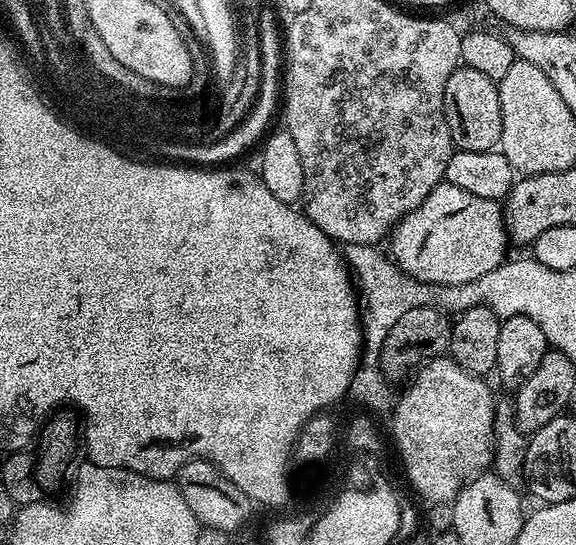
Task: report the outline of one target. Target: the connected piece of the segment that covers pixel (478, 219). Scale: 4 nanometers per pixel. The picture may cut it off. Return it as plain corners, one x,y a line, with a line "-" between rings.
447,183
436,185
434,191
430,191
430,195
426,195
418,207
414,207
414,211
410,211
396,224
390,234
391,241
390,256
396,266
407,277
424,281
428,285
474,283
474,279
482,279
482,275
490,275
494,267
503,265
510,250
501,202
470,195
470,191
462,191
462,187

